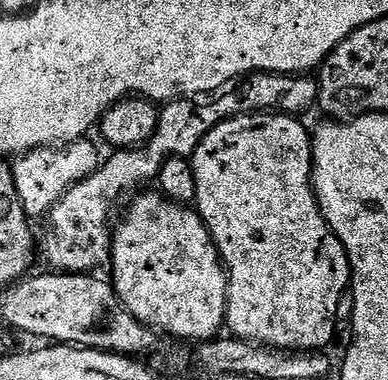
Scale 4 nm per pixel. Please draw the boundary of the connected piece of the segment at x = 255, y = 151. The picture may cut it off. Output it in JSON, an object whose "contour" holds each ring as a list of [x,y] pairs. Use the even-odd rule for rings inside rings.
{"contour":[[[254,113],[252,115],[237,115],[219,124],[207,137],[201,139],[196,151],[191,156],[193,172],[195,173],[195,189],[197,198],[195,210],[200,215],[211,233],[213,243],[225,264],[225,274],[229,277],[227,289],[227,309],[225,321],[230,336],[248,339],[263,347],[275,347],[279,351],[320,351],[328,348],[329,342],[334,342],[337,333],[336,307],[345,291],[351,287],[351,272],[349,269],[349,254],[343,249],[339,237],[327,225],[323,213],[317,204],[317,195],[313,192],[313,140],[310,128],[301,124],[300,118],[280,113]]]}

